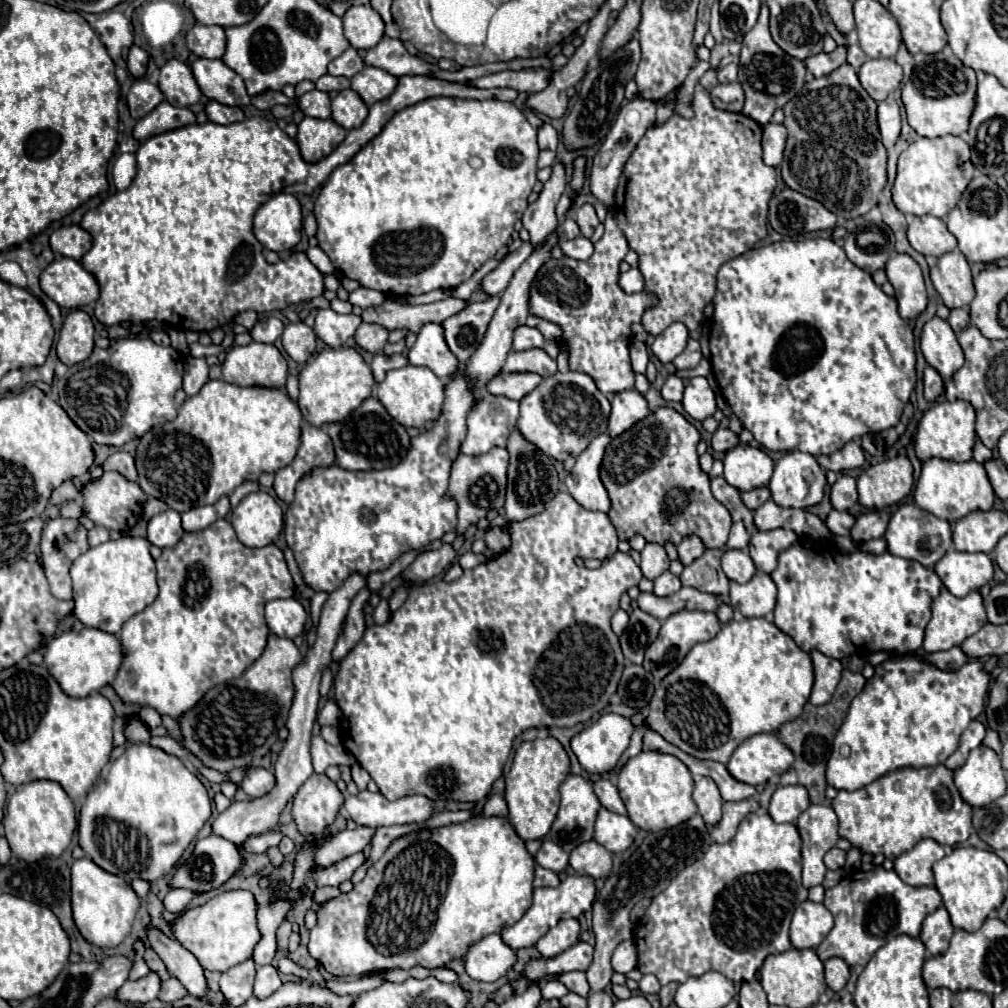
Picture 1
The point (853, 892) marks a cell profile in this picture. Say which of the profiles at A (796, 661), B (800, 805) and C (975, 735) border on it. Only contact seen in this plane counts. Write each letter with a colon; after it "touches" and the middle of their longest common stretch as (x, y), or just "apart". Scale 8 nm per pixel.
A: apart
B: apart
C: apart

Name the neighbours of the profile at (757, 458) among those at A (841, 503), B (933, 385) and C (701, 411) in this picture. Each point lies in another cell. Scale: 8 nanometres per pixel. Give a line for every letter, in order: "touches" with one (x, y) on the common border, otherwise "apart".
A: apart
B: apart
C: apart

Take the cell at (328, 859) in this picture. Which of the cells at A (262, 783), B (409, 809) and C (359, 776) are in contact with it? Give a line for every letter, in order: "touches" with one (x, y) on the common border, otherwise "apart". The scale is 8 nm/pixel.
A: apart
B: touches (367, 826)
C: apart

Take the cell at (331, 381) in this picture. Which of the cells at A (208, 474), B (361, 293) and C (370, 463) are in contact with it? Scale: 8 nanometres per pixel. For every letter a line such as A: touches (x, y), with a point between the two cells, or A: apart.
A: touches (300, 409)
B: apart
C: touches (349, 413)

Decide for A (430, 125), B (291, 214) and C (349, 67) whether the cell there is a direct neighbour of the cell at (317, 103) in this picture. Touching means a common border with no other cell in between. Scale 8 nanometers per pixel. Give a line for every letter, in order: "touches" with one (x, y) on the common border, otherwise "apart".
A: apart
B: apart
C: apart

